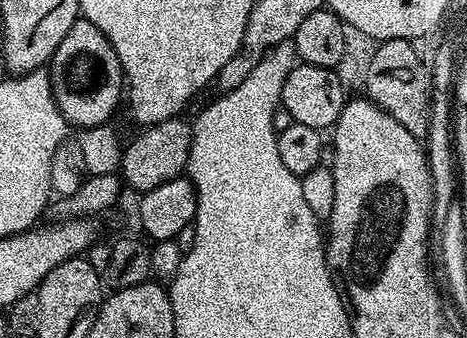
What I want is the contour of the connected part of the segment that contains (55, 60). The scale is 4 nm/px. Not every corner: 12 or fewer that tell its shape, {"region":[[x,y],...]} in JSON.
{"region":[[82,18],[49,61],[59,112],[72,126],[107,124],[123,67]]}

